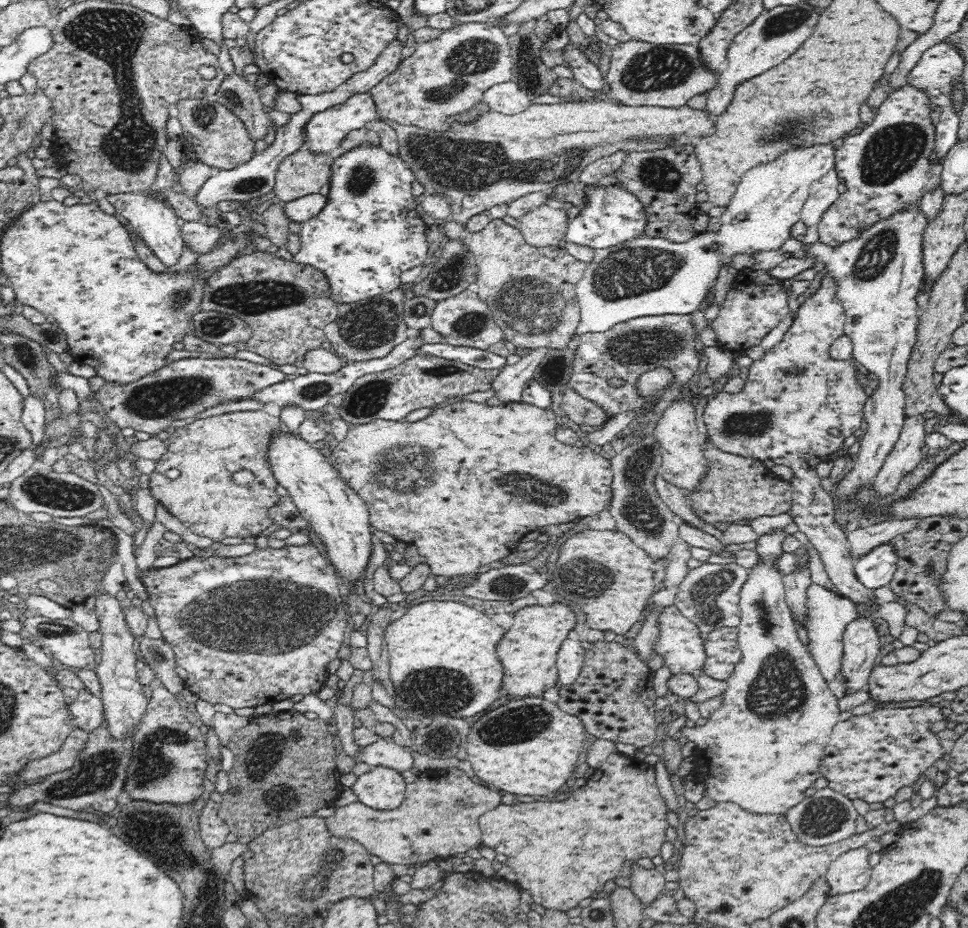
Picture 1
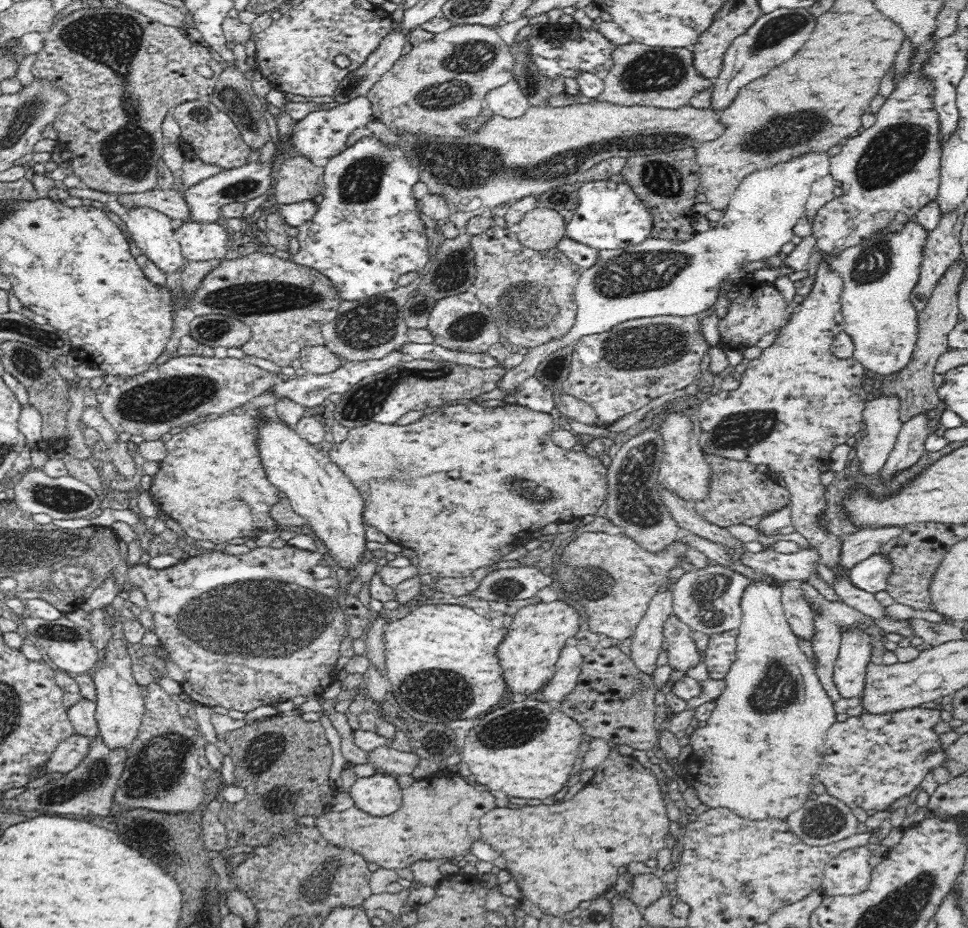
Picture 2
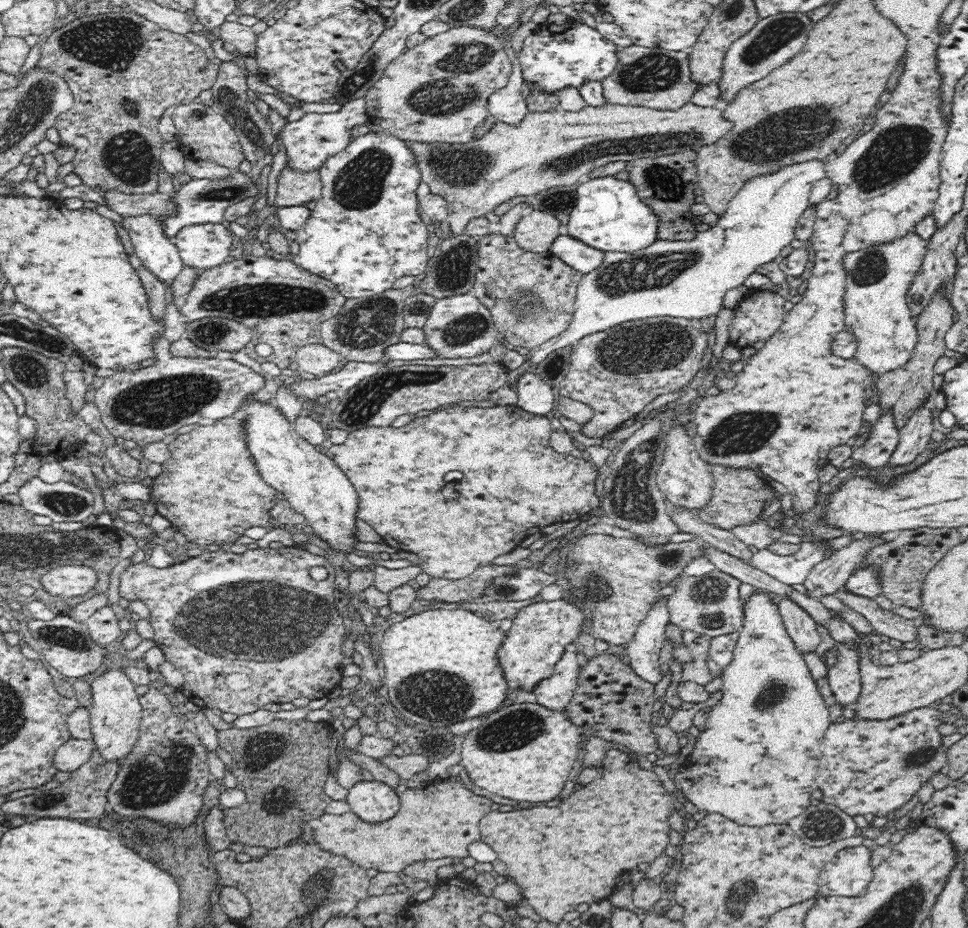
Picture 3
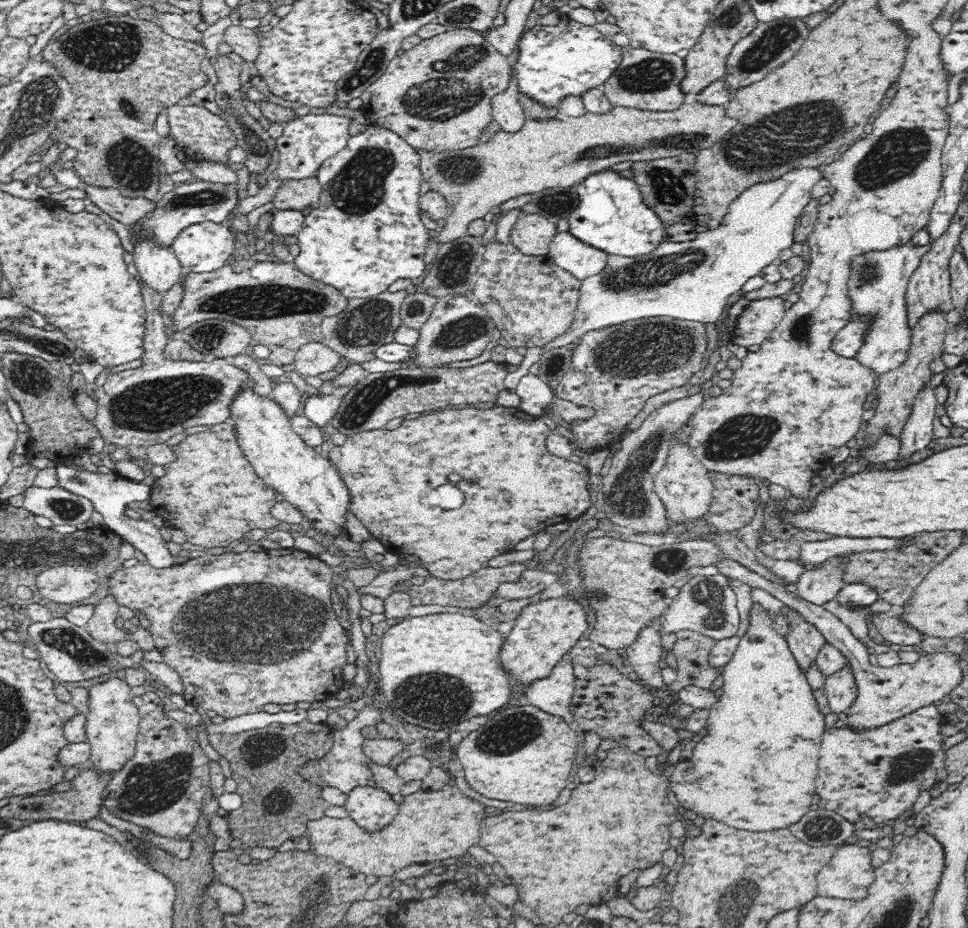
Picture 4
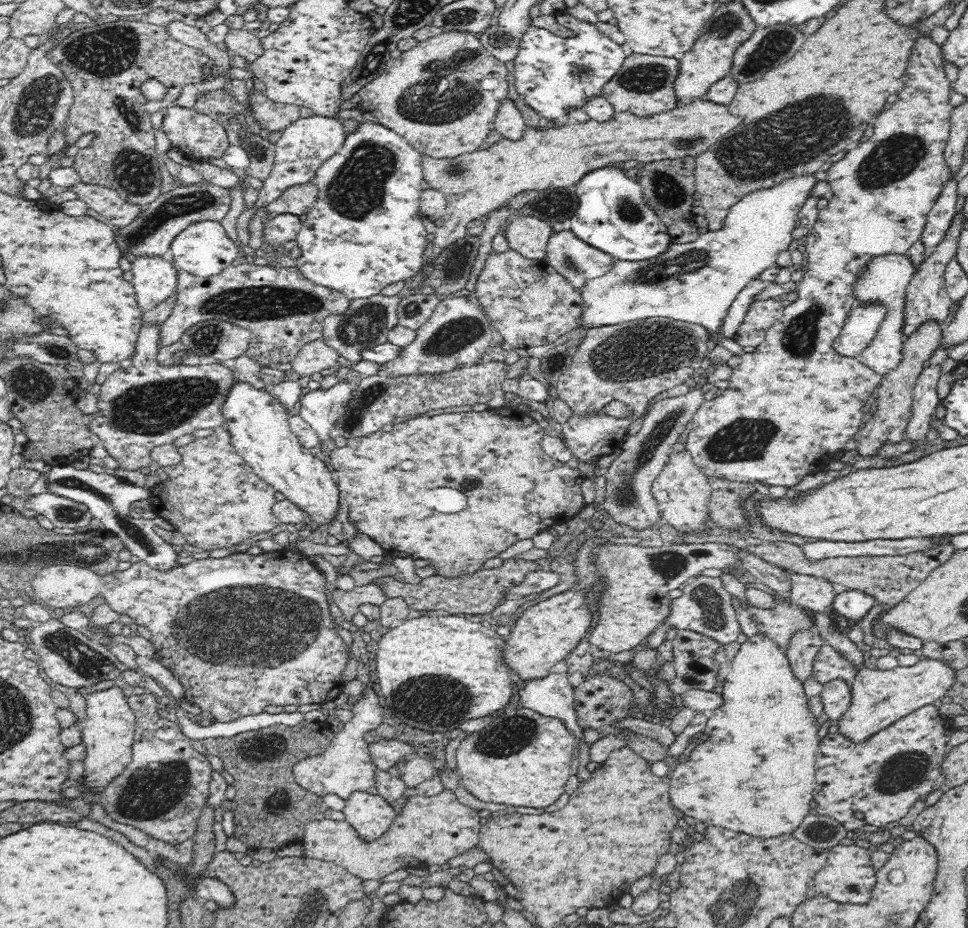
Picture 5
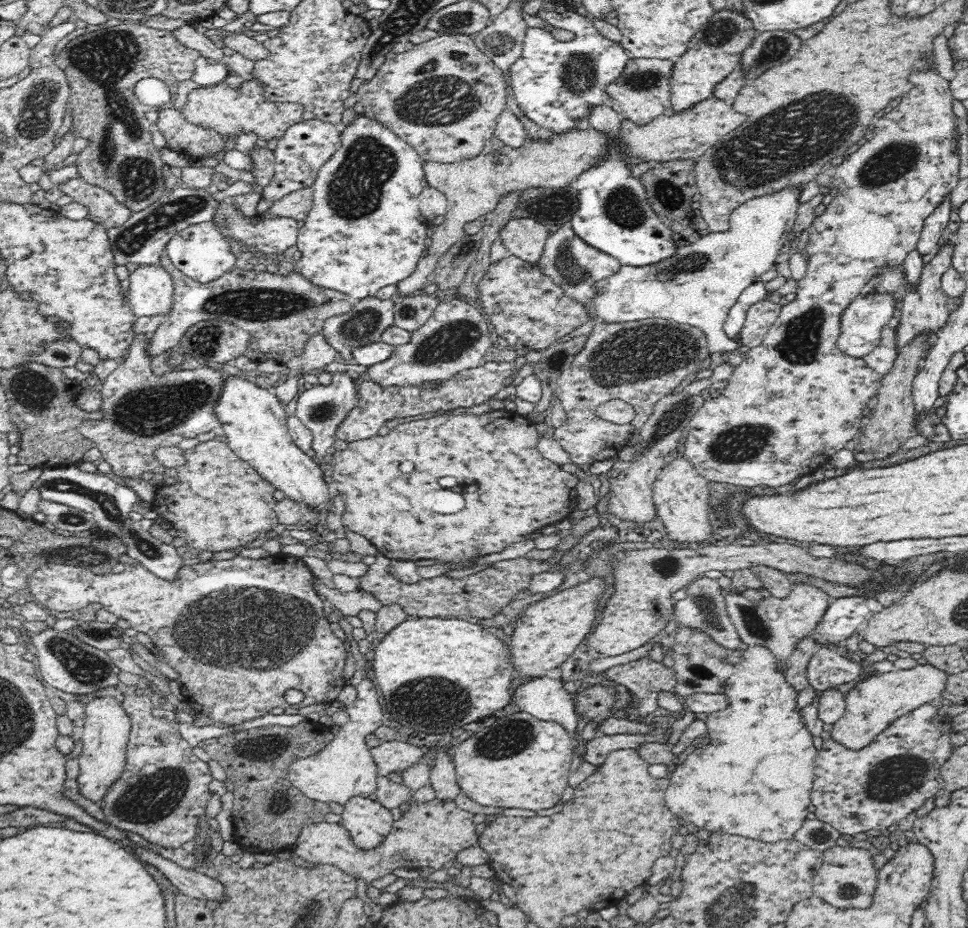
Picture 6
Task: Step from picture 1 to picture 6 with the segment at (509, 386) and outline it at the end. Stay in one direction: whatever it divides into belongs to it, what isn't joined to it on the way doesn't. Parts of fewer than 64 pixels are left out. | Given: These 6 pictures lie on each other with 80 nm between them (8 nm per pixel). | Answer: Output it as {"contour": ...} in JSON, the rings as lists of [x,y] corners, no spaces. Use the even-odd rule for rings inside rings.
{"contour":[[[803,186],[799,187],[788,187],[784,188],[784,190],[779,190],[778,192],[770,194],[770,196],[761,196],[748,200],[747,203],[741,204],[732,214],[730,214],[730,230],[728,232],[712,232],[708,234],[708,236],[702,236],[702,238],[696,238],[696,242],[692,244],[678,245],[676,254],[671,256],[669,259],[665,261],[659,262],[658,264],[646,265],[643,267],[633,267],[633,266],[624,266],[618,269],[618,272],[615,272],[612,276],[605,278],[604,280],[598,280],[595,282],[595,287],[597,293],[595,297],[591,300],[591,307],[587,314],[589,316],[599,316],[602,321],[606,321],[608,323],[618,323],[618,322],[634,322],[635,320],[642,319],[653,319],[653,318],[661,318],[666,320],[673,320],[678,324],[685,324],[696,327],[700,329],[705,334],[707,347],[709,350],[709,354],[714,354],[715,352],[728,352],[729,350],[738,349],[738,343],[734,342],[723,329],[725,320],[727,319],[727,314],[729,310],[732,308],[733,304],[736,304],[738,297],[746,288],[748,288],[751,284],[755,282],[761,281],[761,276],[770,269],[774,268],[776,264],[776,258],[778,258],[778,252],[780,252],[780,248],[784,246],[784,243],[788,240],[788,233],[793,230],[793,226],[796,220],[796,214],[798,210],[798,195],[800,190],[802,190]]]}

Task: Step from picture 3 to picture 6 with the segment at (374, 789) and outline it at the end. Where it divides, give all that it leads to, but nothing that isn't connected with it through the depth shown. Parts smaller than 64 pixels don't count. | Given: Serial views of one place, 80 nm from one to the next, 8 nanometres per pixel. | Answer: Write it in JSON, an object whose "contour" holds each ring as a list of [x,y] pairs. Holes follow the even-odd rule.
{"contour":[[[355,796],[343,806],[341,825],[348,830],[352,843],[362,851],[378,848],[390,832],[394,820],[384,805]]]}

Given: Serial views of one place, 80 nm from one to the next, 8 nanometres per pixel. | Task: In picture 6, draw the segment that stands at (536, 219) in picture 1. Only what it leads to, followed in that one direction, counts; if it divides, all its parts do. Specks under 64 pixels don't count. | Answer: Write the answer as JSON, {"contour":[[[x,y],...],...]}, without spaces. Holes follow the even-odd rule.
{"contour":[[[528,217],[510,219],[500,230],[500,238],[510,254],[526,262],[536,263],[549,238],[549,226]]]}

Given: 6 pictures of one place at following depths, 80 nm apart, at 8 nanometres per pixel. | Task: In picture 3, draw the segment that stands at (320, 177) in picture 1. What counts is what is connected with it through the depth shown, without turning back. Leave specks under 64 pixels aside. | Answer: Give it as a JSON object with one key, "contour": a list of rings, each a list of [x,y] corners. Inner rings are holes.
{"contour":[[[284,167],[277,178],[275,204],[278,207],[305,206],[320,200],[322,191],[318,170],[299,173]]]}

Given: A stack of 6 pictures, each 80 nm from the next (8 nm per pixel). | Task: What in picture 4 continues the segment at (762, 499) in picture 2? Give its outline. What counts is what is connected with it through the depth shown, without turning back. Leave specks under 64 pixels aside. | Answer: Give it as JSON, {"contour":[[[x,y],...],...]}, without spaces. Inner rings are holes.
{"contour":[[[709,472],[713,484],[713,500],[703,520],[714,530],[729,533],[750,524],[756,513],[756,500],[760,499],[754,478]]]}

